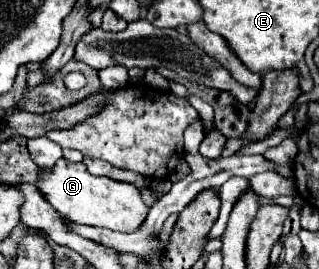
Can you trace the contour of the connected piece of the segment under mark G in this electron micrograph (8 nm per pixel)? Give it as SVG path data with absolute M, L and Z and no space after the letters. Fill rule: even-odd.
M67 159L57 161L55 169L47 175L41 175L41 181L37 181L35 185L61 215L81 225L107 227L119 233L133 233L141 227L149 213L149 207L143 203L141 193L135 185L91 175L83 163L71 163Z

